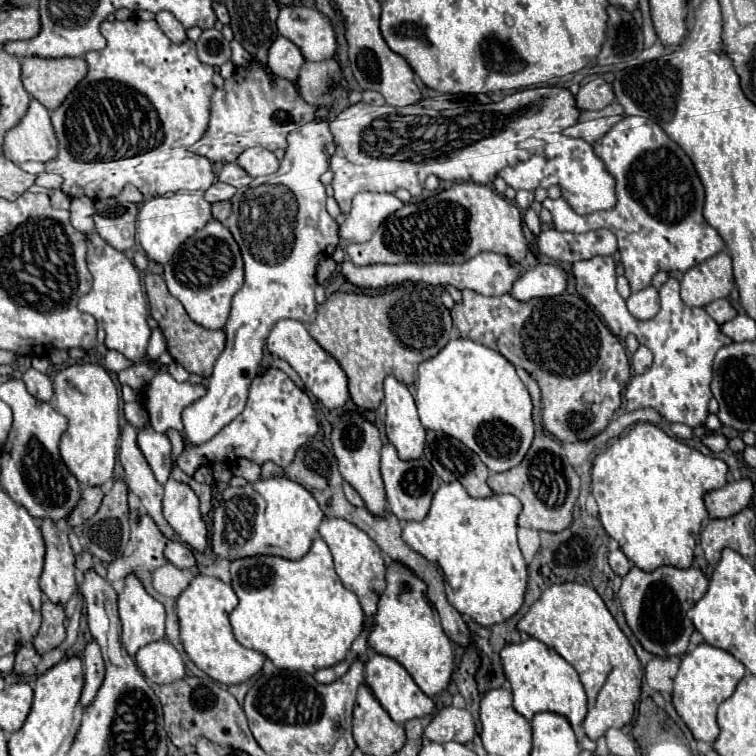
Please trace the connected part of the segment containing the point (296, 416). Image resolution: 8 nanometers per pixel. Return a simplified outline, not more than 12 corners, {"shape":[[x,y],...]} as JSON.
{"shape":[[282,370],[252,380],[244,412],[178,466],[248,458],[288,466],[318,432]]}

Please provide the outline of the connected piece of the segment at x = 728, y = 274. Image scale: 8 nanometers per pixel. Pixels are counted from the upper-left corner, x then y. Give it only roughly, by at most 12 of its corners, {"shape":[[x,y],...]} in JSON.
{"shape":[[720,252],[684,272],[684,304],[704,308],[732,288],[732,258]]}

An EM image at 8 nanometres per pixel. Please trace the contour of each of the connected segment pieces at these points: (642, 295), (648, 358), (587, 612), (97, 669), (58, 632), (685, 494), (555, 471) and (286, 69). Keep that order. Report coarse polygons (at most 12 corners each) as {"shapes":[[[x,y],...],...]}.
{"shapes":[[[648,286],[632,292],[628,310],[650,320],[660,310],[658,290]],[[640,346],[632,354],[632,370],[646,372],[652,366],[652,352]],[[548,586],[518,630],[588,690],[590,740],[632,720],[644,672],[592,586]],[[100,646],[84,648],[84,688],[80,704],[88,706],[104,682]],[[44,598],[34,648],[44,654],[66,636],[66,610]],[[650,422],[600,452],[592,496],[640,570],[688,568],[724,460]],[[534,438],[516,468],[490,474],[522,502],[518,526],[560,532],[580,478],[562,444]],[[278,36],[268,52],[272,72],[296,82],[306,58],[300,48]]]}

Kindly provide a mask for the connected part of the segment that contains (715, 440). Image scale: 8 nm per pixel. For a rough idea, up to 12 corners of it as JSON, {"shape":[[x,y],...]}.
{"shape":[[708,434],[702,442],[714,454],[728,448],[722,434]]}

